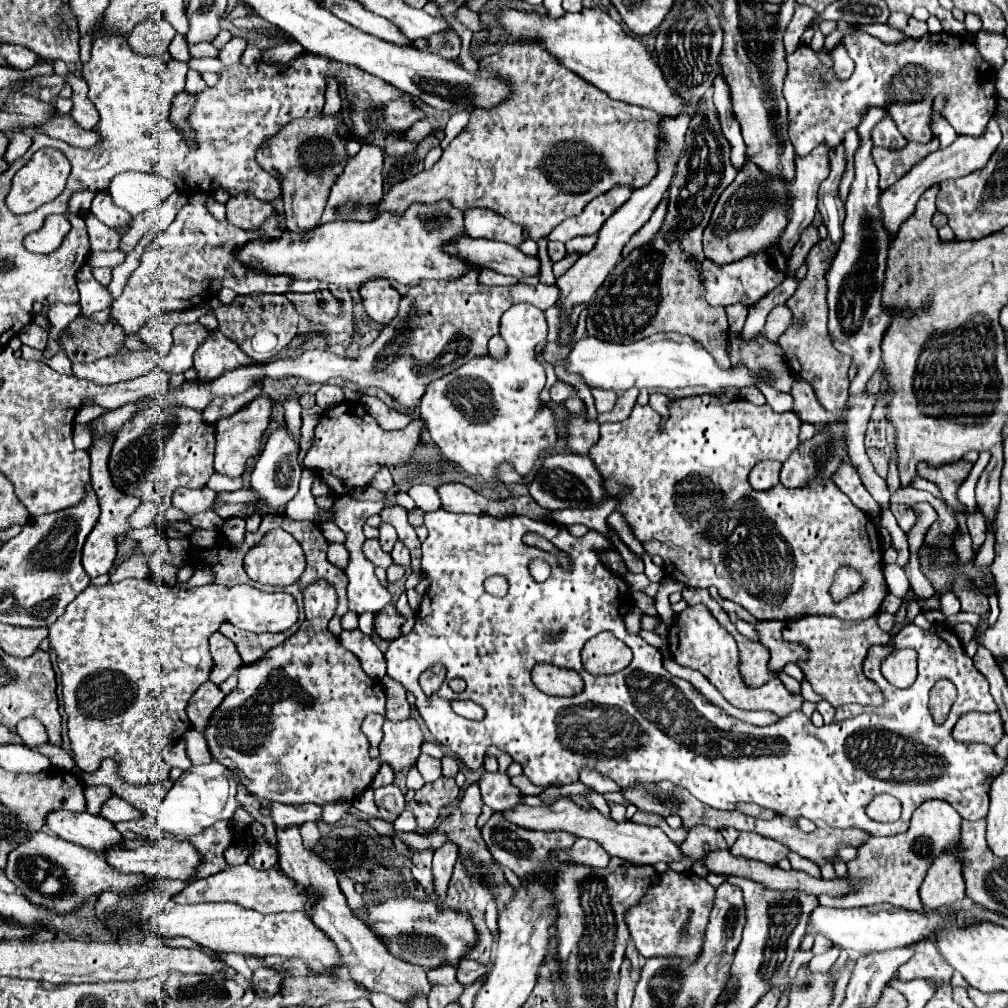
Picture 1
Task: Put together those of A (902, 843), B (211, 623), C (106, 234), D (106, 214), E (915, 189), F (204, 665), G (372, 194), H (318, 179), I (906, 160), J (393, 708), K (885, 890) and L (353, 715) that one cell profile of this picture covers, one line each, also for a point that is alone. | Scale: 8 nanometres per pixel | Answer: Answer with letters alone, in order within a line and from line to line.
A K
B F
C
D
E
G
H
I
J
L

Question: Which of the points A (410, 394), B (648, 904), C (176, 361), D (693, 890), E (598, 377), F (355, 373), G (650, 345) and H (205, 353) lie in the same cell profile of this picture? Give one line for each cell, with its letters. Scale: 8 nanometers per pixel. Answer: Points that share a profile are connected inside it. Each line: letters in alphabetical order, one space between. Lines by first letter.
A F
B D
C
E G
H

